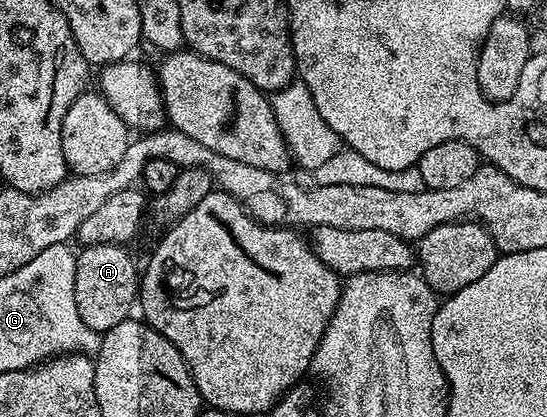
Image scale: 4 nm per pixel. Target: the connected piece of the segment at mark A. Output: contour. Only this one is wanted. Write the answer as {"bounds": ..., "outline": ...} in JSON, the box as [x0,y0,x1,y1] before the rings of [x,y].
{"bounds":[75,245,139,335],"outline":[[[86,245],[77,253],[75,263],[75,308],[79,310],[79,319],[91,327],[99,335],[111,331],[111,327],[119,327],[119,323],[130,320],[132,311],[139,301],[139,265],[133,262],[130,250],[124,245]]]}

